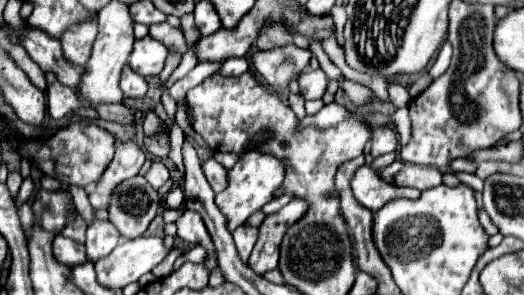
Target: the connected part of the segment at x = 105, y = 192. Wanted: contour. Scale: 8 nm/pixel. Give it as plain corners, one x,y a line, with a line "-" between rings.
118,142
112,162
108,164
102,178
96,182
96,188
90,194
90,204
96,210
106,210
106,204
110,204
110,196
114,194
114,188
118,188
122,180
128,180
130,176
138,174
144,160
146,154
138,144

